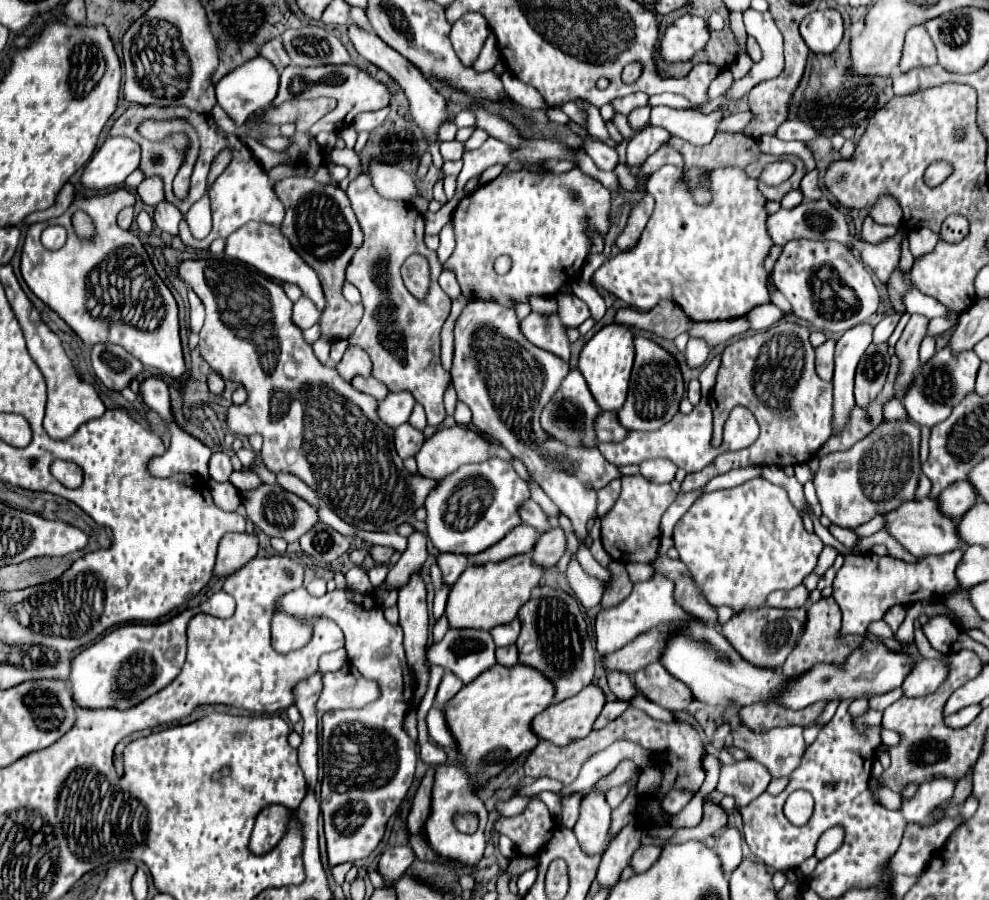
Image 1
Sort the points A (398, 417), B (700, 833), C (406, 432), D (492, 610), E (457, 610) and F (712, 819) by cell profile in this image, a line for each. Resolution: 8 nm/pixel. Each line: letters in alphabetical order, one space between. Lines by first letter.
A
B F
C
D E

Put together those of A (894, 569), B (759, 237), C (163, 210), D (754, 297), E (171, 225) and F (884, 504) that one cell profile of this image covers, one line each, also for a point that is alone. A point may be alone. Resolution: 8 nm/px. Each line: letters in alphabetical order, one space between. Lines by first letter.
A
B D
C E
F

